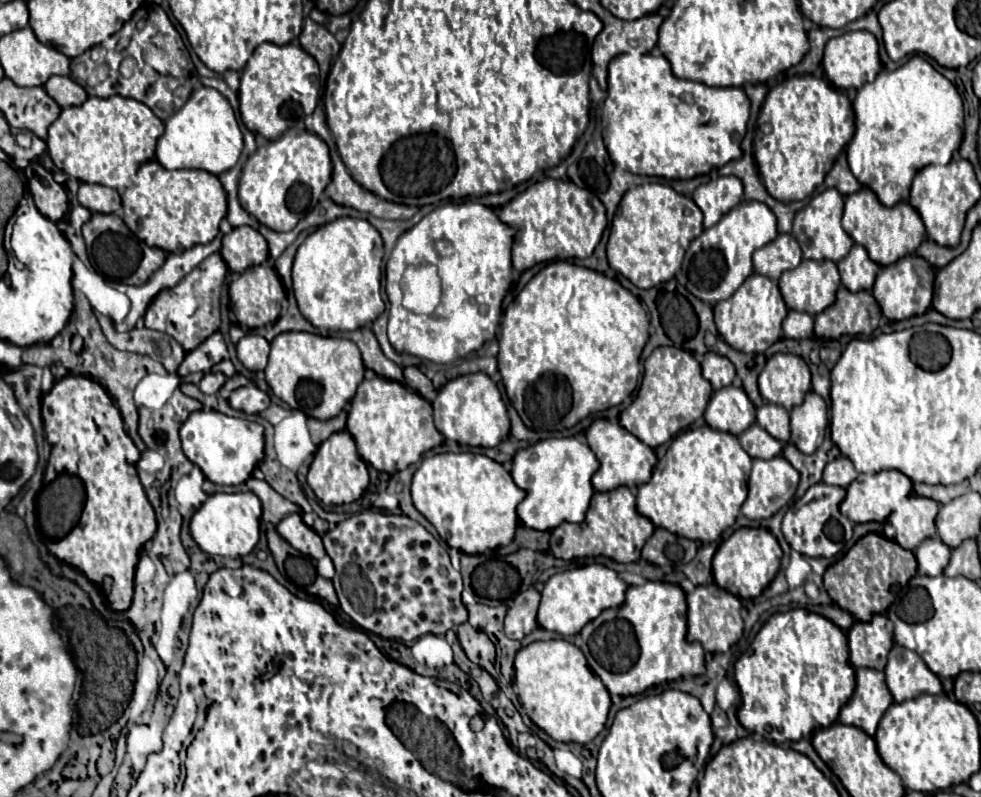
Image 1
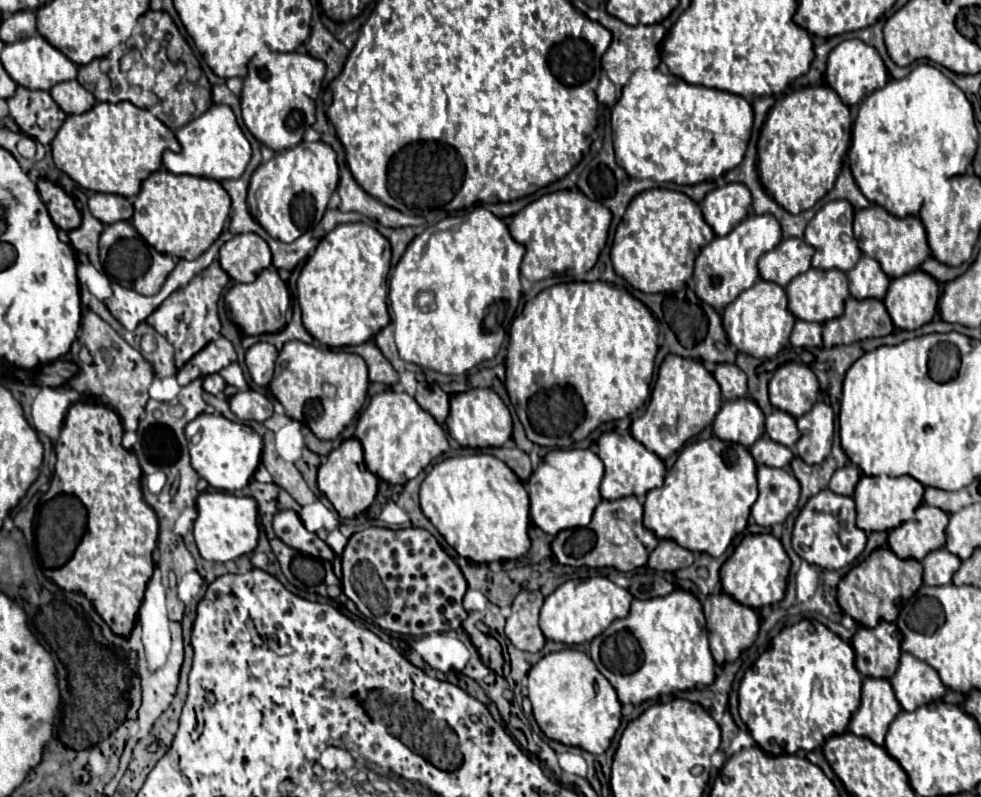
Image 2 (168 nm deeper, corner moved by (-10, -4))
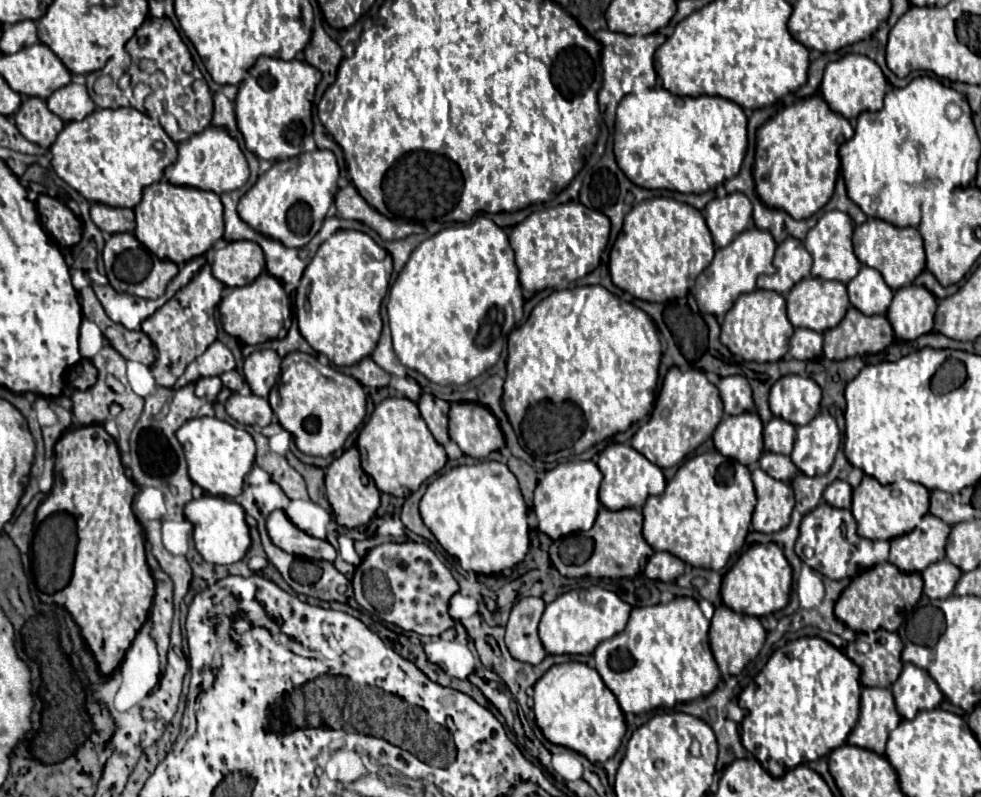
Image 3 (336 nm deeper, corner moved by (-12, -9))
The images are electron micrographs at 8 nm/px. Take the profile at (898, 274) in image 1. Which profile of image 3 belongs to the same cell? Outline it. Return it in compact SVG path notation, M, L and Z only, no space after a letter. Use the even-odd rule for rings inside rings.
M904 286L894 294L886 318L898 340L916 340L932 332L936 298L924 286Z

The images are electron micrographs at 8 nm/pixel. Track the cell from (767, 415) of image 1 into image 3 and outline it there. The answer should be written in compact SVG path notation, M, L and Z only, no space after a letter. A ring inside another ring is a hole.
M772 418L764 426L764 450L776 454L790 454L796 438L796 428L782 418Z

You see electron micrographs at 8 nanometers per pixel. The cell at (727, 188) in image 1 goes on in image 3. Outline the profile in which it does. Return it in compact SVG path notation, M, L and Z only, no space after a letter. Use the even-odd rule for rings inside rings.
M740 192L728 194L726 198L716 198L702 210L706 224L712 232L714 246L728 246L740 232L744 232L752 218L752 204Z

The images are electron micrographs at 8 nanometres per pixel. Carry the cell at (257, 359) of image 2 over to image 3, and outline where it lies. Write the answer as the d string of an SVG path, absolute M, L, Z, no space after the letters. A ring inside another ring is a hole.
M274 350L252 352L244 360L244 378L252 394L266 398L280 374L280 356Z

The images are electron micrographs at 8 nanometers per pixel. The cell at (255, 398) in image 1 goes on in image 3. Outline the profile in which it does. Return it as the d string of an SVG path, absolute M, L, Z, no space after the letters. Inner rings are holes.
M232 394L224 406L226 406L226 412L230 418L234 418L236 422L246 424L246 426L264 428L270 424L270 420L274 416L268 400L254 396L254 394L248 394L248 396Z

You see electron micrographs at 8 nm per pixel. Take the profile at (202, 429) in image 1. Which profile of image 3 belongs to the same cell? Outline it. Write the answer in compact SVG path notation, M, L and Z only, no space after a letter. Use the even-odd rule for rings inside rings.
M216 416L192 418L176 432L178 442L184 448L188 462L188 476L194 484L214 496L238 496L244 488L244 478L250 472L256 456L256 446L246 430L234 428L232 424L218 420Z

